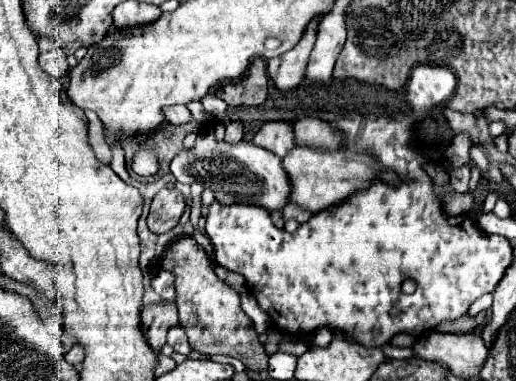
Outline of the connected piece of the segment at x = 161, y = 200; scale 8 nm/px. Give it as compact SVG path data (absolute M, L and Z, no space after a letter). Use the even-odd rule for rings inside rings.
M177 188L159 190L151 202L151 210L147 216L149 230L155 234L163 234L175 228L179 224L183 208L185 208L185 200Z

